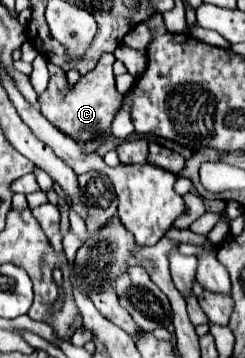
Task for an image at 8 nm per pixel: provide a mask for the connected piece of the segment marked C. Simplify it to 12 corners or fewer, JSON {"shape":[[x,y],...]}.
{"shape":[[116,59],[66,89],[64,71],[48,63],[42,115],[66,135],[88,141],[108,131],[122,103]]}

